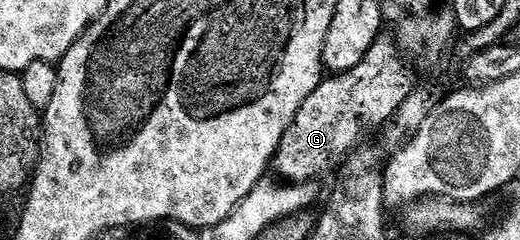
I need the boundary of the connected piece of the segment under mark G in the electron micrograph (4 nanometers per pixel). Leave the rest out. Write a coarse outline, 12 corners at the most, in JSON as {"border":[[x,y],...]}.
{"border":[[332,75],[278,145],[289,184],[339,168],[362,137],[360,83]]}

